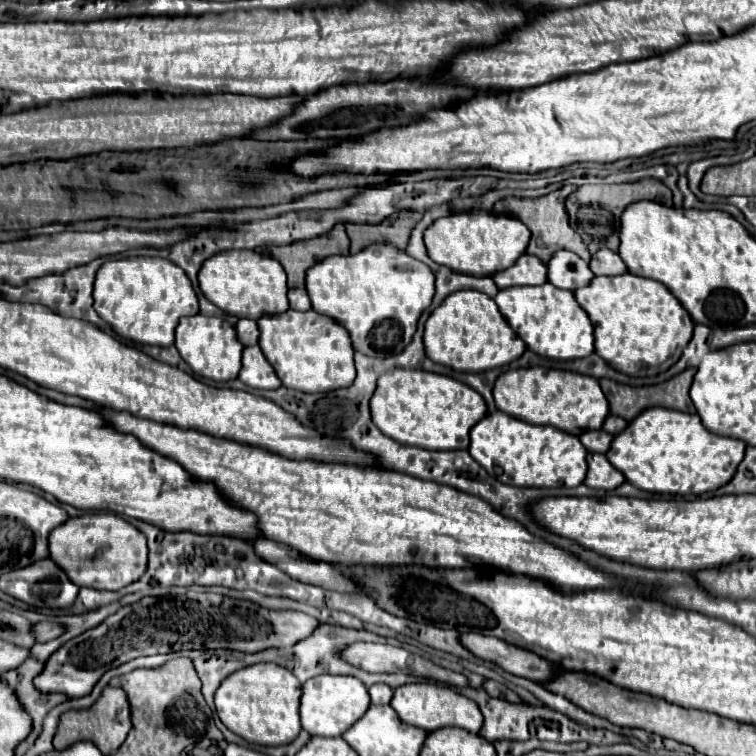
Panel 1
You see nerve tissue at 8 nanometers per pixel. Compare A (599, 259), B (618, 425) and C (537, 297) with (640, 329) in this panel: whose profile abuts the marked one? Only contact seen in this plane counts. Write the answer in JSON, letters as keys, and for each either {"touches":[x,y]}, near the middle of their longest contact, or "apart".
{"A":{"touches":[610,275]},"B":"apart","C":{"touches":[588,318]}}

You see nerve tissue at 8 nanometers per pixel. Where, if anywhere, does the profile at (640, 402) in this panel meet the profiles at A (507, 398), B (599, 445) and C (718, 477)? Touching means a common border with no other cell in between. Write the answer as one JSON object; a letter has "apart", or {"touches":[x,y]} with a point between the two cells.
{"A":{"touches":[604,396]},"B":"apart","C":{"touches":[663,407]}}

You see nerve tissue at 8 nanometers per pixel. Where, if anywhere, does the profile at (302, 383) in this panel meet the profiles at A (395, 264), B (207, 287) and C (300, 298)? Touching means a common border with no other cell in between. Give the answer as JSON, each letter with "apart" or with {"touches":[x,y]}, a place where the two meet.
{"A":{"touches":[337,323]},"B":{"touches":[272,314]},"C":{"touches":[300,310]}}

